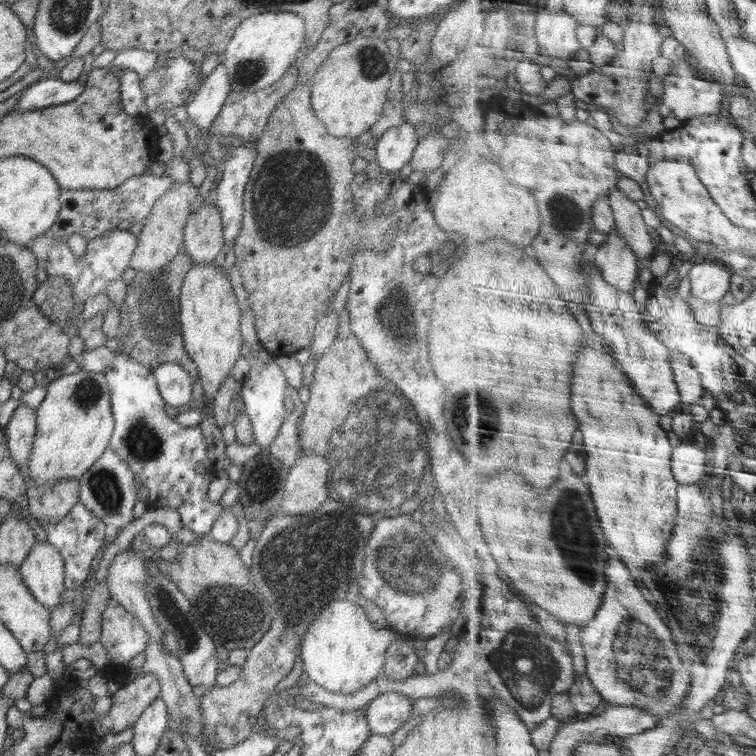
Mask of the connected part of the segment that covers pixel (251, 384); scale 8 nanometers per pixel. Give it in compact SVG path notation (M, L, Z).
M263 354L254 361L249 374L242 380L241 387L242 402L244 403L244 413L251 420L254 441L263 452L267 452L270 444L274 442L278 431L285 420L288 411L284 408L284 399L288 394L286 377L277 363L279 355Z

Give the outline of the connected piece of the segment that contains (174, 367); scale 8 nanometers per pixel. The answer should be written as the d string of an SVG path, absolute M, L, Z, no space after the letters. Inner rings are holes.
M167 362L152 370L156 384L166 406L174 408L192 402L193 380L179 364Z

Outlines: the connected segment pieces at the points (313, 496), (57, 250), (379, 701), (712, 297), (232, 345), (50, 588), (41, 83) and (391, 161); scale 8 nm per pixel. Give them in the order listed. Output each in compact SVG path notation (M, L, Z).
M301 454L284 484L282 513L302 516L314 512L328 498L329 465L322 456Z
M110 229L100 236L88 240L88 246L84 255L80 258L73 255L68 243L64 243L59 238L48 237L46 234L41 237L33 238L27 248L34 254L38 261L38 266L44 268L48 273L48 277L64 277L73 286L73 302L74 304L84 302L89 296L106 292L106 286L114 280L122 279L124 270L130 266L133 254L138 246L137 237L126 229Z
M386 692L365 705L370 731L391 736L410 720L414 699L399 692Z
M718 260L695 261L689 277L693 294L708 302L721 302L731 291L733 272Z
M196 263L186 273L179 296L181 308L180 322L186 352L197 366L206 403L211 400L220 388L220 384L234 368L241 356L243 337L240 333L240 309L230 281L222 268L214 263Z
M36 541L18 569L23 584L40 604L50 612L61 604L61 594L66 590L65 568L63 558L55 546Z
M45 76L25 89L16 106L18 112L46 109L76 101L82 95L85 85L64 82L55 76Z
M406 122L386 129L379 140L372 143L377 164L385 172L399 171L412 158L418 144L416 126Z

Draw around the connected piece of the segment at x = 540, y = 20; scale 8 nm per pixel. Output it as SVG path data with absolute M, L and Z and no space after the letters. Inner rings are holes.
M566 10L556 13L538 11L534 36L541 46L544 61L575 58L575 54L584 47L578 37L580 24L580 20Z

